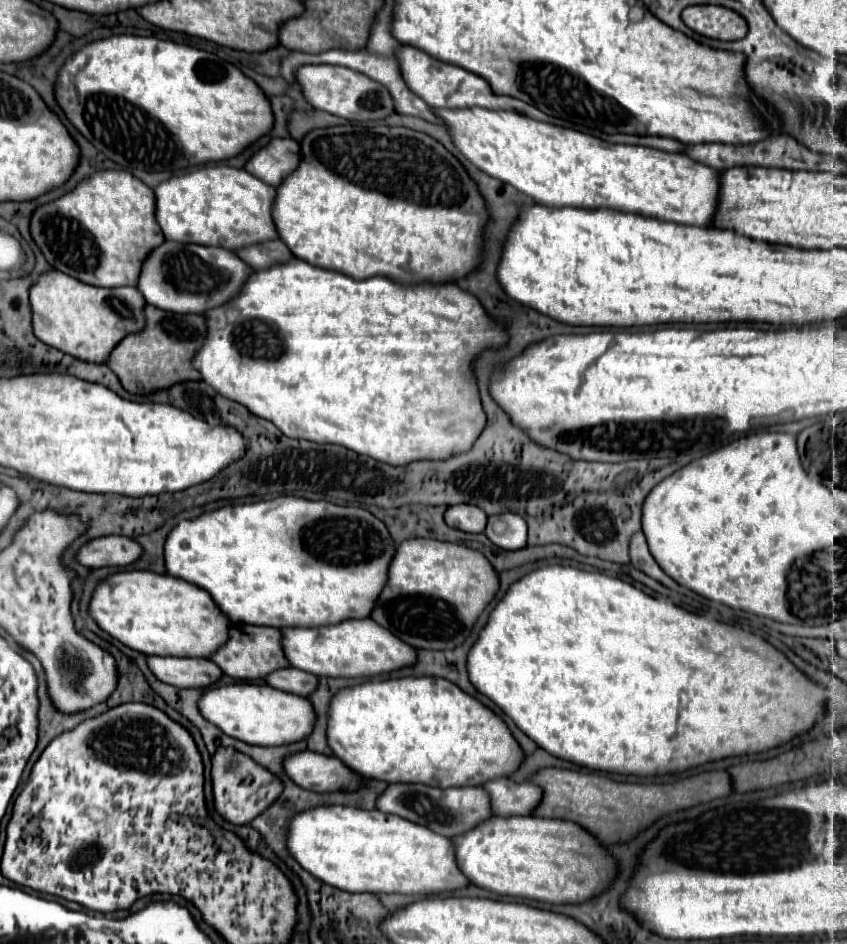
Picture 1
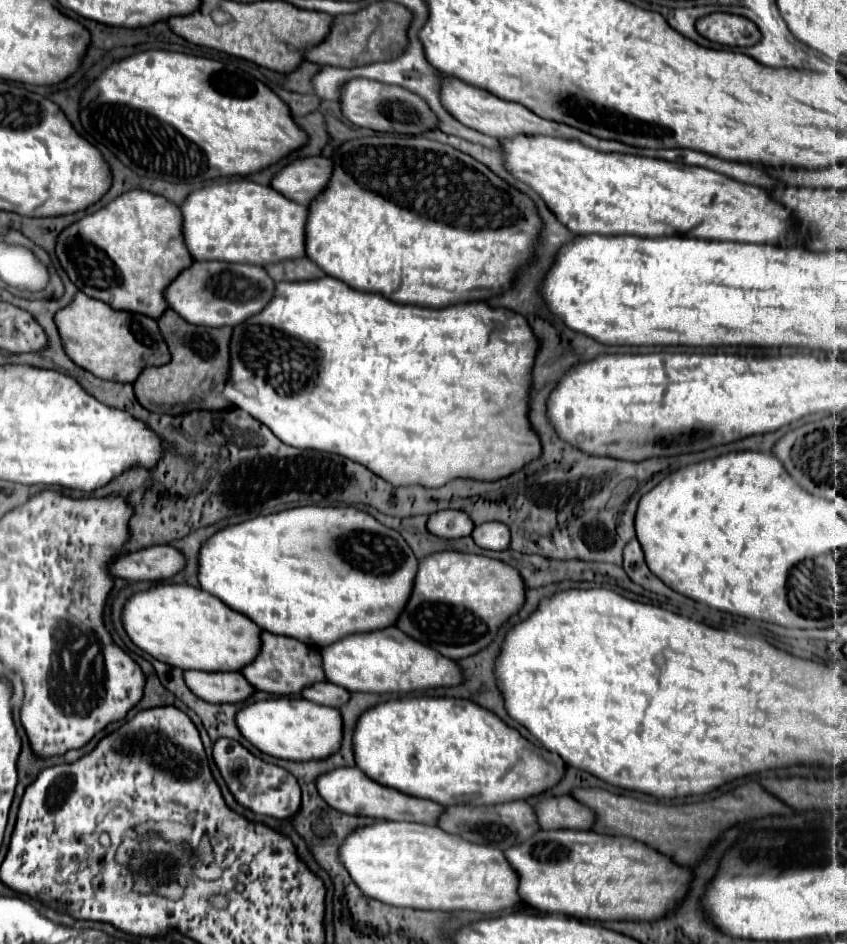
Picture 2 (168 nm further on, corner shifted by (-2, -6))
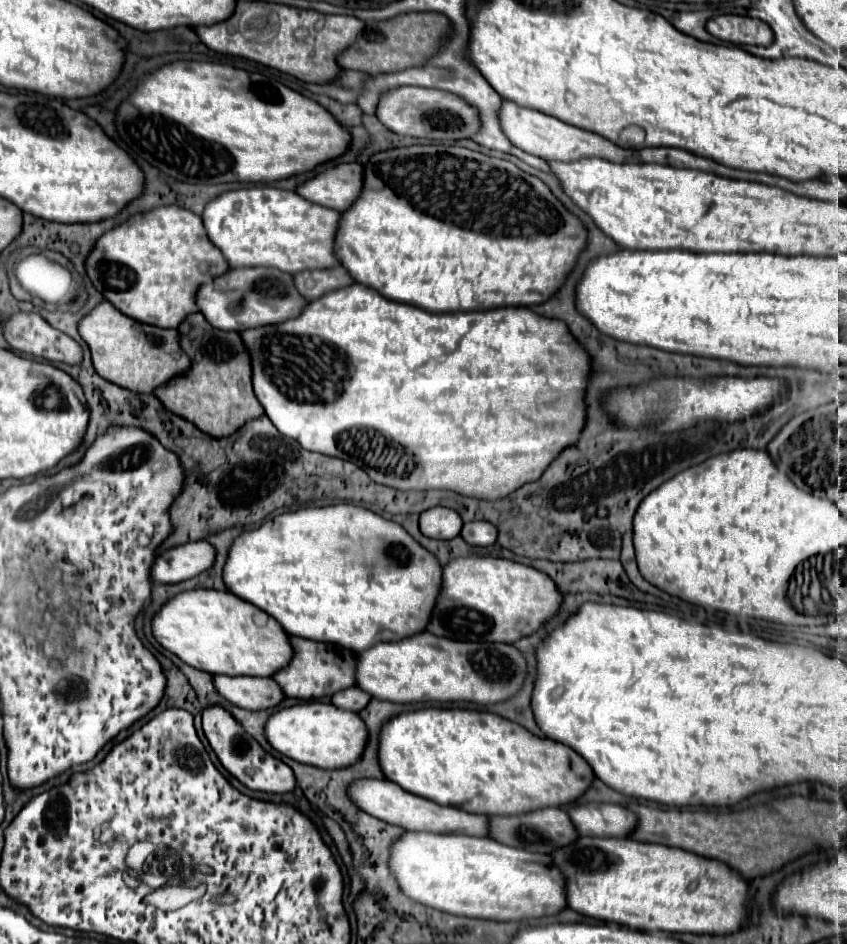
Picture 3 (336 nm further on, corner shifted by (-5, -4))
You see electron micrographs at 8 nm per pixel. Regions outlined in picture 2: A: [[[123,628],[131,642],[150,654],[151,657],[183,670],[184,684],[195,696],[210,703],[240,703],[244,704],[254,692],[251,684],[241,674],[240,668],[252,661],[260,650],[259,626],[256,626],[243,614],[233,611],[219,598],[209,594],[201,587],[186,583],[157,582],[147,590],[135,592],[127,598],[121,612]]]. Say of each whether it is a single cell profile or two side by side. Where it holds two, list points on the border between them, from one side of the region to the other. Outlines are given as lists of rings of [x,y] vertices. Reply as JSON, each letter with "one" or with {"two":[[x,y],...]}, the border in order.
{"A":{"two":[[183,670],[211,671],[239,671]]}}

